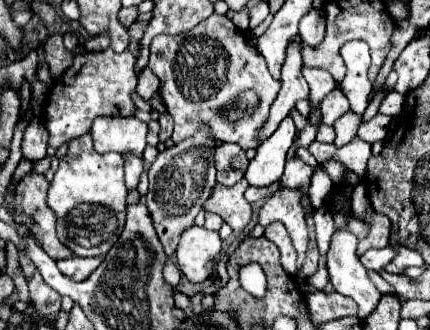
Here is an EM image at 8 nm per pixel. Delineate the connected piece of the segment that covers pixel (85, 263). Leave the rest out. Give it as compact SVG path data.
M69 256L65 260L57 260L57 268L65 276L71 276L73 280L85 280L101 262L103 262L103 256L99 256L99 258L77 258L77 256Z

